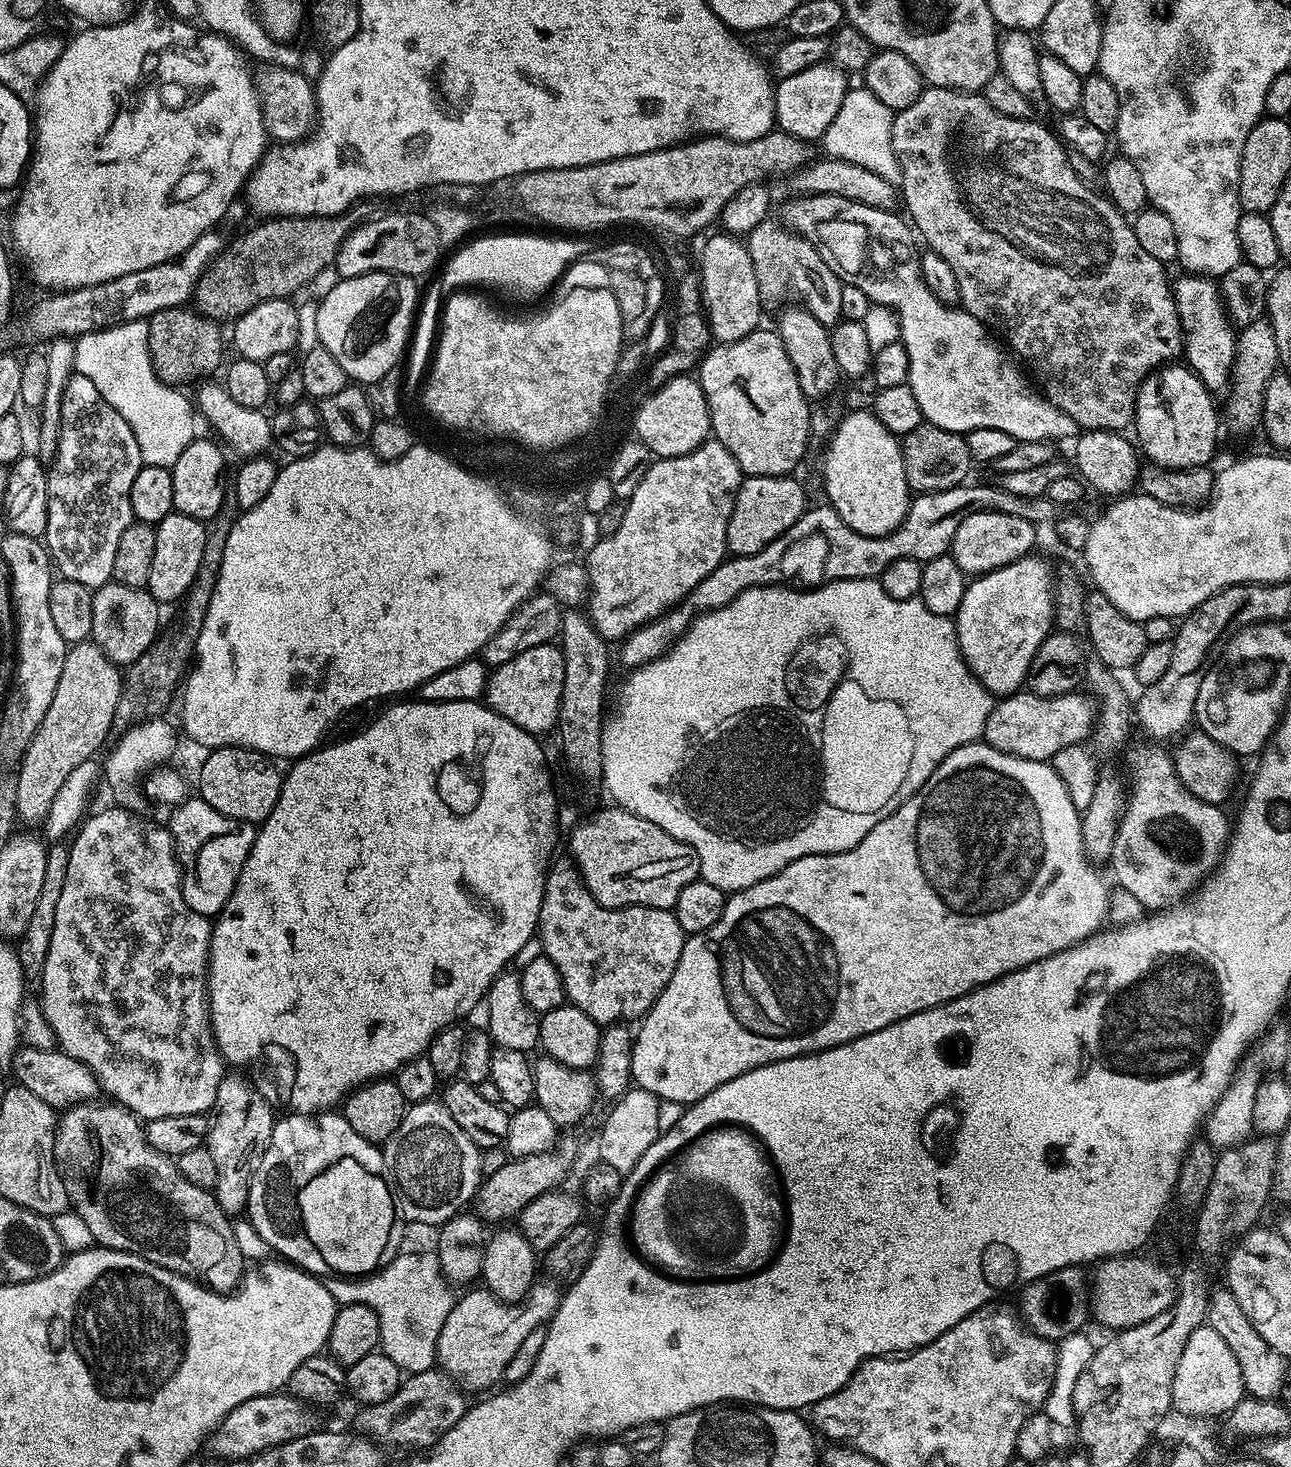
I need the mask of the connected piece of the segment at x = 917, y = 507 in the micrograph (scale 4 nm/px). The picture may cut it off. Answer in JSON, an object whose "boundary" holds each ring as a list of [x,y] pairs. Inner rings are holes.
{"boundary":[[[965,482],[941,492],[919,493],[909,503],[904,521],[887,536],[867,536],[858,534],[858,530],[850,530],[831,506],[809,507],[798,522],[790,526],[790,530],[774,538],[774,542],[767,544],[758,554],[724,559],[709,576],[698,582],[698,586],[694,586],[686,602],[677,604],[657,620],[643,624],[624,637],[619,645],[621,662],[627,666],[639,666],[655,660],[684,634],[693,615],[692,608],[699,613],[710,612],[730,603],[747,588],[799,586],[811,590],[829,580],[875,580],[886,566],[890,566],[890,562],[898,562],[898,558],[914,558],[923,562],[949,555],[958,526],[962,526],[970,514],[1014,514],[1014,518],[1026,518],[1026,522],[1037,526],[1043,526],[1047,520],[1048,523],[1055,521],[1058,515],[1057,505],[1050,503],[1047,495],[1022,498],[1018,494],[1010,494],[1010,490],[999,483],[972,483]]]}

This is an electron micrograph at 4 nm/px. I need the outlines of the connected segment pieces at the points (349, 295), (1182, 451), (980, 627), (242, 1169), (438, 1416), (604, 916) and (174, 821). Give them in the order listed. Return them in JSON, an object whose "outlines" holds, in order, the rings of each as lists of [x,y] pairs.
{"outlines":[[[[371,272],[345,280],[337,279],[336,285],[316,304],[317,338],[319,347],[330,350],[346,374],[361,385],[378,382],[382,374],[393,371],[401,363],[409,347],[410,333],[414,327],[414,317],[418,311],[417,281],[411,276],[397,272]]],[[[1165,366],[1144,379],[1136,395],[1136,428],[1135,443],[1145,457],[1148,456],[1157,468],[1203,468],[1211,465],[1212,455],[1216,452],[1216,435],[1222,432],[1222,424],[1218,419],[1218,408],[1212,405],[1213,393],[1202,383],[1199,376],[1187,366]]],[[[1029,554],[1021,560],[1015,560],[998,570],[988,572],[985,576],[975,577],[962,594],[962,606],[958,606],[954,617],[960,653],[968,669],[993,697],[1010,696],[1025,687],[1030,662],[1034,654],[1038,654],[1038,646],[1042,646],[1042,642],[1054,628],[1053,591],[1054,582],[1051,573],[1048,574],[1047,564],[1039,560],[1036,554]]],[[[224,1077],[215,1094],[215,1105],[209,1117],[208,1136],[205,1145],[210,1150],[217,1174],[213,1196],[220,1208],[230,1218],[241,1215],[249,1200],[249,1182],[256,1172],[258,1162],[265,1152],[276,1116],[273,1115],[265,1100],[250,1090],[242,1081]]],[[[430,1367],[422,1373],[405,1375],[400,1382],[400,1389],[390,1398],[386,1398],[377,1404],[365,1404],[359,1409],[360,1413],[356,1416],[355,1431],[364,1439],[371,1441],[372,1444],[381,1449],[387,1448],[420,1448],[416,1450],[427,1450],[436,1443],[440,1437],[446,1434],[456,1423],[464,1417],[470,1404],[466,1399],[465,1393],[457,1385],[453,1384],[443,1372],[435,1367]]],[[[568,858],[558,860],[549,867],[548,875],[544,878],[544,897],[540,907],[540,922],[538,925],[538,944],[540,940],[541,946],[544,947],[541,948],[543,955],[548,956],[550,962],[554,962],[554,966],[558,966],[558,974],[562,976],[562,986],[564,987],[567,1003],[573,1008],[582,1010],[595,1024],[601,1026],[619,1025],[621,1022],[629,1022],[628,1020],[639,1021],[647,1016],[648,1011],[656,1004],[662,990],[666,990],[666,982],[670,982],[670,974],[674,974],[674,966],[678,966],[678,958],[682,958],[682,946],[686,934],[682,930],[682,926],[678,926],[675,911],[667,908],[642,908],[639,906],[631,908],[607,908],[602,906],[590,894],[590,890],[584,884],[580,869],[576,867],[575,863]]],[[[199,798],[185,799],[175,805],[171,812],[172,817],[166,821],[166,827],[172,836],[172,845],[176,848],[176,863],[180,868],[180,889],[186,898],[186,906],[190,906],[190,910],[198,914],[215,918],[220,915],[234,890],[238,874],[254,844],[257,825],[235,820],[226,814],[218,814],[214,806]]]]}

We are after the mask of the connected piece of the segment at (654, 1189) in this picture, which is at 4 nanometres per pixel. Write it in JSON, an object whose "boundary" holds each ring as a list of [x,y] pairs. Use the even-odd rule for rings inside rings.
{"boundary":[[[739,1126],[710,1128],[691,1140],[652,1173],[630,1213],[630,1240],[643,1259],[661,1260],[669,1273],[700,1282],[738,1280],[761,1272],[775,1260],[785,1235],[786,1200],[778,1173],[764,1145]]]}

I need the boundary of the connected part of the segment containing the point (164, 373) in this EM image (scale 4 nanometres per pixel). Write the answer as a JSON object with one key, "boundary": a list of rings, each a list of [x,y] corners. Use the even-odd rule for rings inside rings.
{"boundary":[[[188,306],[158,310],[147,321],[152,366],[163,384],[185,386],[192,379],[200,382],[211,377],[208,375],[216,367],[221,367],[220,355],[224,352],[224,344],[220,341],[221,325],[217,321],[201,316]]]}

